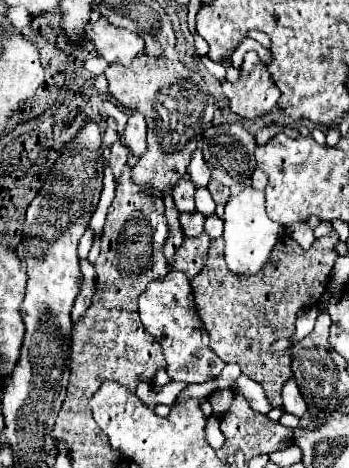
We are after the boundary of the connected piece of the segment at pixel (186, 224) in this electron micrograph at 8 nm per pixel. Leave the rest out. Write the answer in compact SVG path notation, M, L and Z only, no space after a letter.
M191 212L191 214L181 214L181 228L185 236L199 236L203 232L203 224L205 224L205 216L199 212Z

